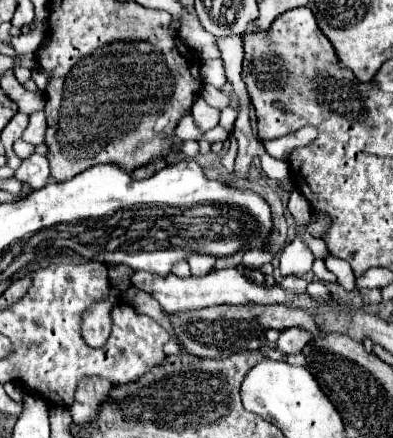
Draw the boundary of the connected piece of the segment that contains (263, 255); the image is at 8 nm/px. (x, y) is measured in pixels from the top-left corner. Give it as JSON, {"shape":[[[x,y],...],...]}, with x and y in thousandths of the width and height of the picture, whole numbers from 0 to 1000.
{"shape":[[[639,568],[639,573],[623,573],[618,582],[618,605],[674,605],[674,600],[690,600],[695,596],[695,578],[674,573],[674,568]]]}

